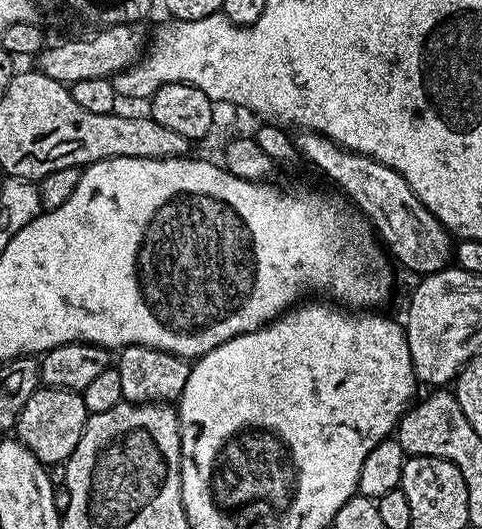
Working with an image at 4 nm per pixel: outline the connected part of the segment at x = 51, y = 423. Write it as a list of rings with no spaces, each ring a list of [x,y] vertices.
[[[42,386],[36,392],[32,392],[28,404],[24,404],[24,412],[20,412],[18,417],[16,437],[43,464],[65,462],[72,456],[76,444],[80,444],[87,417],[86,405],[79,391]]]

